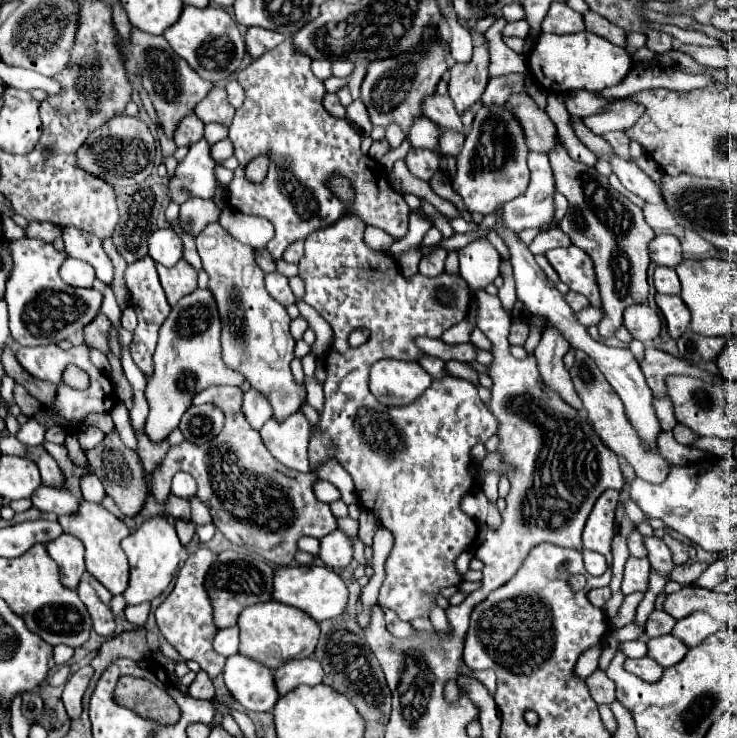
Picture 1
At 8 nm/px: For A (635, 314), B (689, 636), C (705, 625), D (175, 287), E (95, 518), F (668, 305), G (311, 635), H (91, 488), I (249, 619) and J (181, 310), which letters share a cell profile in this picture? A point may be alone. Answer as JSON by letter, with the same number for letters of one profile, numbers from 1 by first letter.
{"A":1,"B":2,"C":2,"D":3,"E":4,"F":5,"G":6,"H":7,"I":6,"J":8}

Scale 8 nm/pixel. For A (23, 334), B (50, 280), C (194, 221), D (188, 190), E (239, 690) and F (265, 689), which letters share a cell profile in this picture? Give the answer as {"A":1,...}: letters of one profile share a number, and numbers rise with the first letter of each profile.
{"A":1,"B":1,"C":2,"D":3,"E":4,"F":4}

